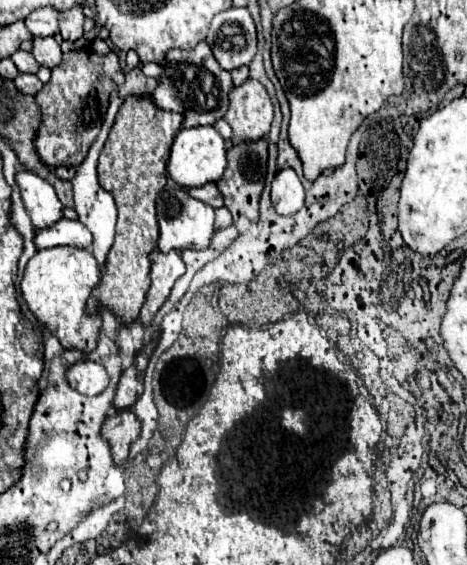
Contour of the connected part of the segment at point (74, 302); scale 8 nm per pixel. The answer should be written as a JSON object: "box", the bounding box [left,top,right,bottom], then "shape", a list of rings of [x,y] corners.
{"box":[21,246,101,354],"shape":[[[57,246],[39,250],[25,268],[25,278],[21,282],[21,294],[37,316],[63,344],[65,350],[81,350],[85,354],[97,348],[101,314],[87,314],[87,298],[93,288],[101,282],[101,268],[93,254],[85,248],[75,246]]]}

